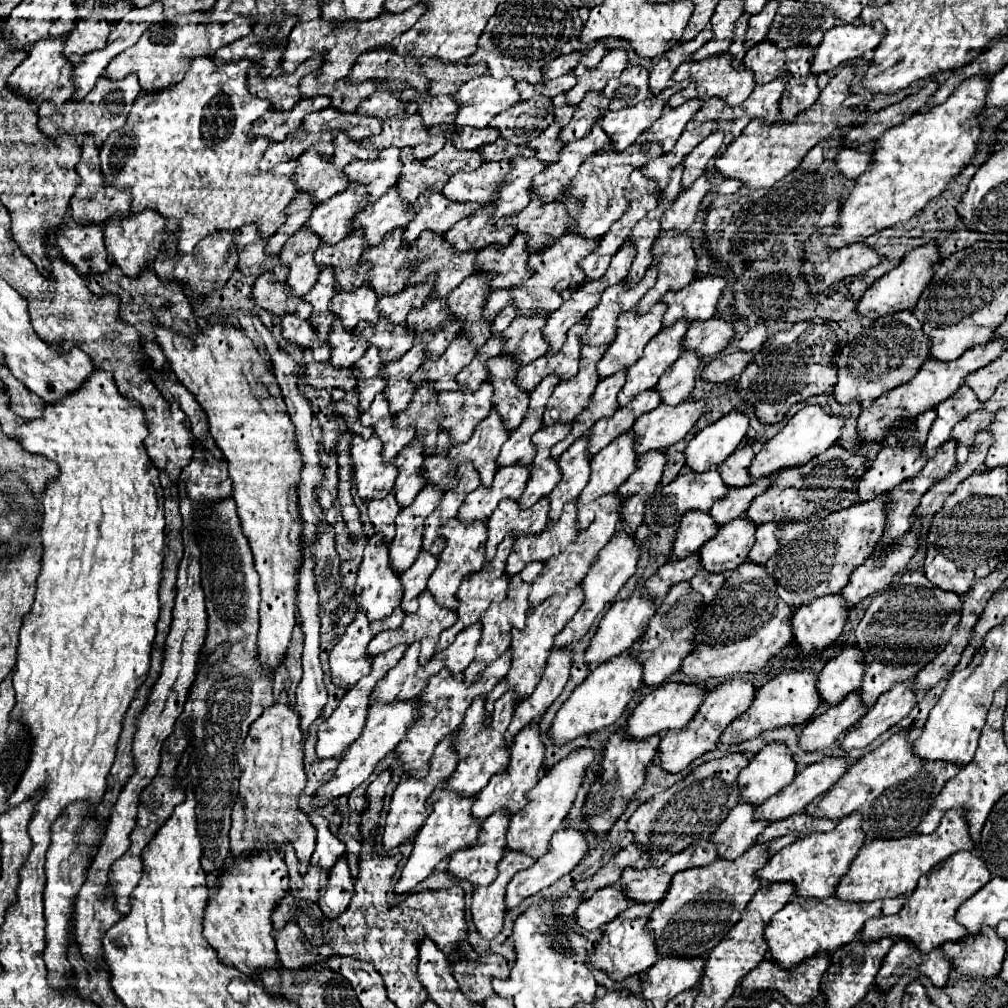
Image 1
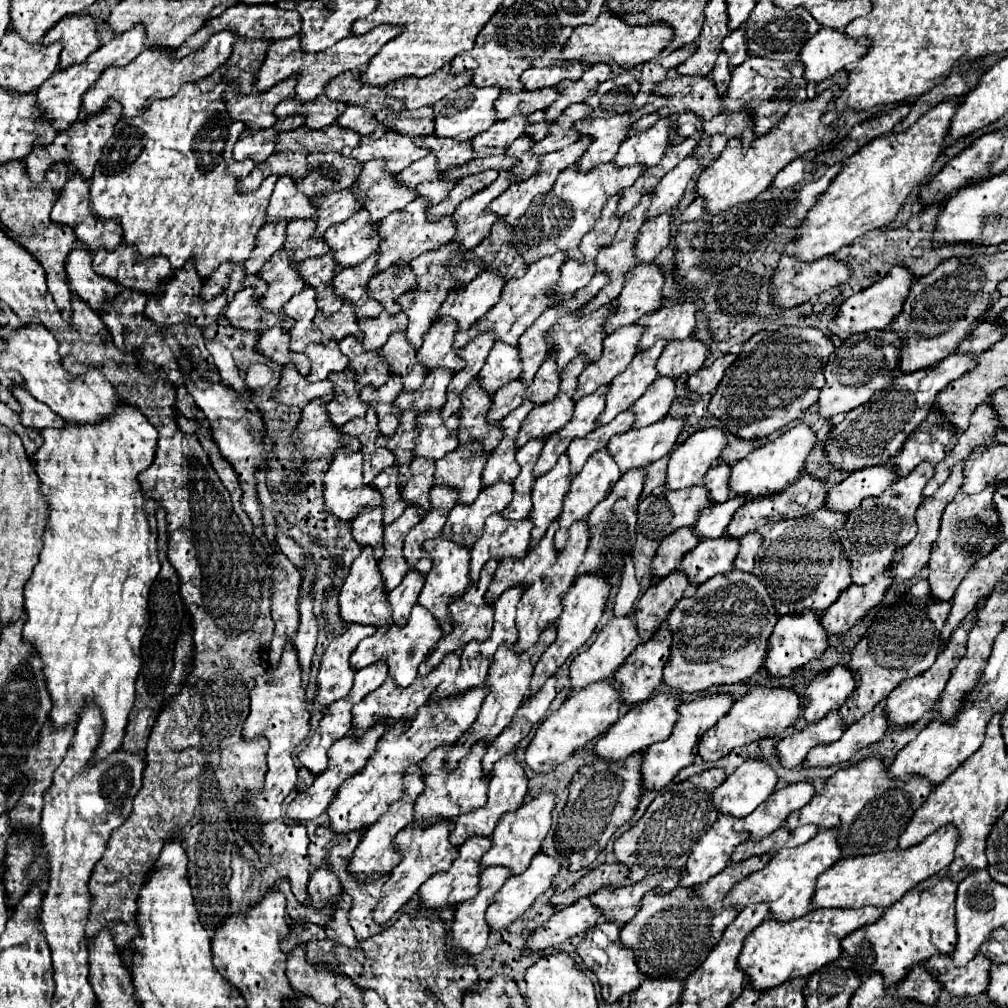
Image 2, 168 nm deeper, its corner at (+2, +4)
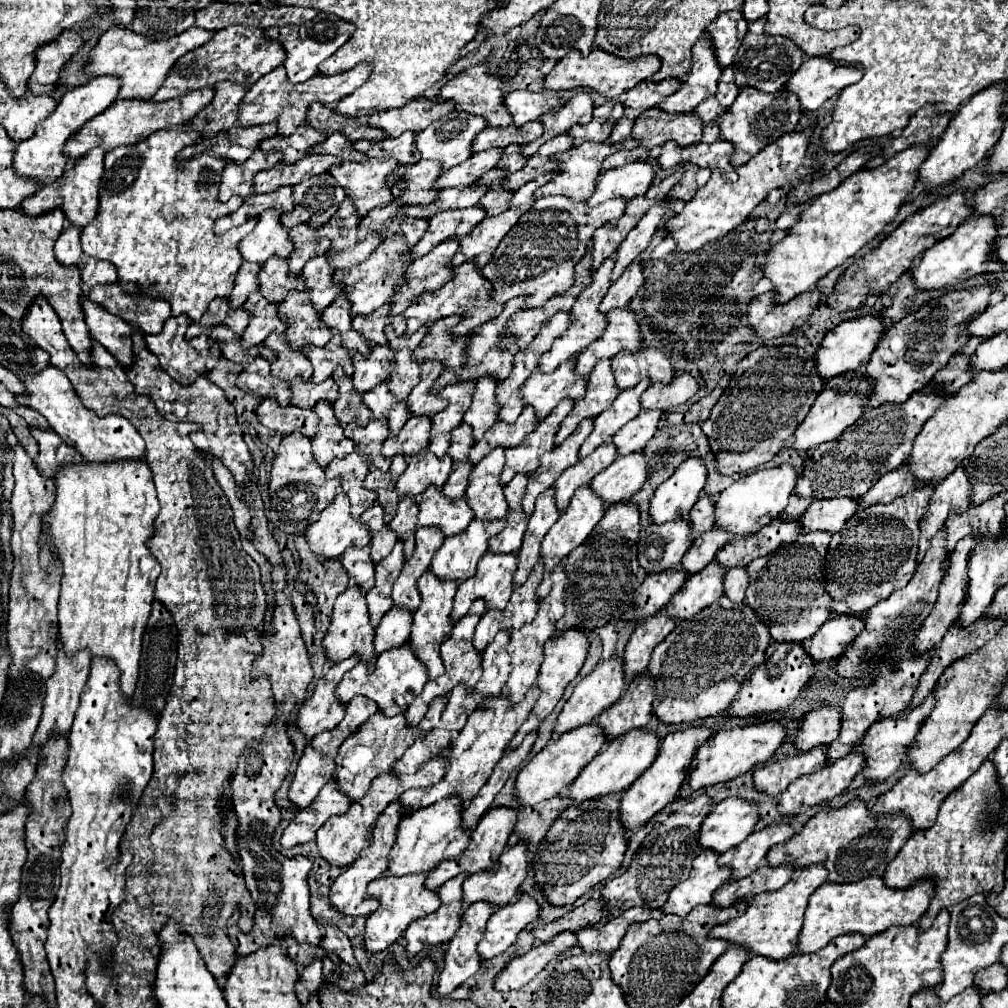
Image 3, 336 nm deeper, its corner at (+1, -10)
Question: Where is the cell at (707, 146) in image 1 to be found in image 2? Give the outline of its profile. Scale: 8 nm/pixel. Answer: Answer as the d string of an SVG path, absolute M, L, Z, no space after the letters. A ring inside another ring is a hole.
M690 153L672 171L668 171L654 189L654 199L652 205L648 207L648 217L656 217L660 213L674 209L682 199L692 175L700 169L700 165L702 165L700 157Z

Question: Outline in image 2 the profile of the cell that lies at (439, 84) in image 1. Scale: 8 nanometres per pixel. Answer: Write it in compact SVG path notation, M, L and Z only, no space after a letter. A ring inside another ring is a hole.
M436 71L422 79L406 77L404 81L396 81L394 87L388 91L388 95L396 99L404 99L406 109L418 109L424 105L434 105L450 91L468 85L470 81L472 81L472 71L466 71L460 75Z

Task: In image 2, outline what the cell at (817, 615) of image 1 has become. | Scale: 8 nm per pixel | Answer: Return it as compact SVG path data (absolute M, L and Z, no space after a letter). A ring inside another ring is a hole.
M818 613L782 615L774 627L772 637L768 639L768 657L764 659L764 667L768 669L768 673L772 673L776 677L790 675L794 669L820 657L826 651L826 647L828 647L828 633L822 627Z

